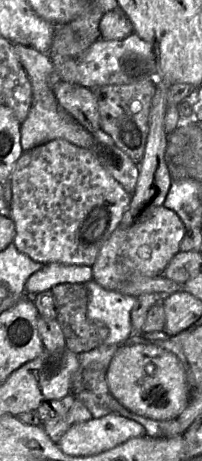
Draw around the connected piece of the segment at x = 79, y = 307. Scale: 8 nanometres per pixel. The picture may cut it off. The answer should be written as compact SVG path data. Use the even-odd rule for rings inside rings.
M62 283L51 289L57 304L56 320L65 339L65 347L81 354L102 345L109 329L88 316L89 293L84 284Z

